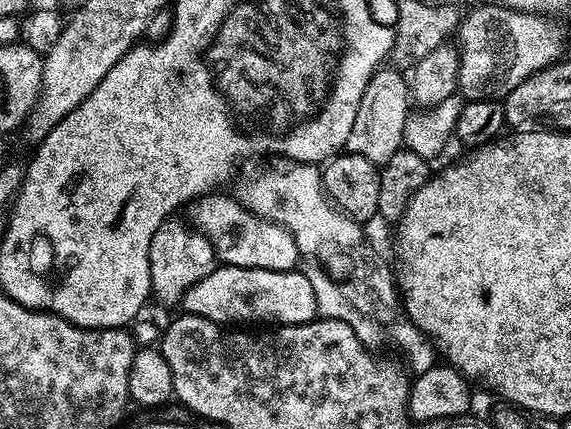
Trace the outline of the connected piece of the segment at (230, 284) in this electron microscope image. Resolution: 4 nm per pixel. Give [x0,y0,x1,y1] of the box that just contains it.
[181,263,319,327]

